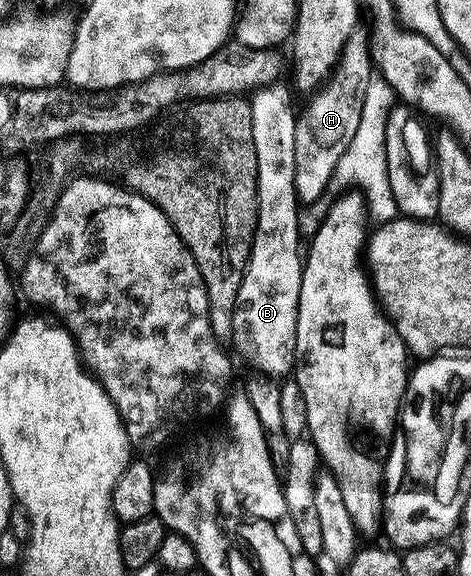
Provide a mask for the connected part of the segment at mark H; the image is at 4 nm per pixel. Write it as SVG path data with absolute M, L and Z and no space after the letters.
M355 29L347 37L341 47L341 54L332 68L331 74L321 84L319 90L312 96L313 99L305 107L305 112L297 115L297 128L295 129L295 189L297 198L302 204L313 203L325 191L331 177L334 178L337 162L340 161L351 137L355 137L355 129L359 129L359 117L363 117L363 97L369 84L374 78L375 64L371 54L371 35L368 30Z

